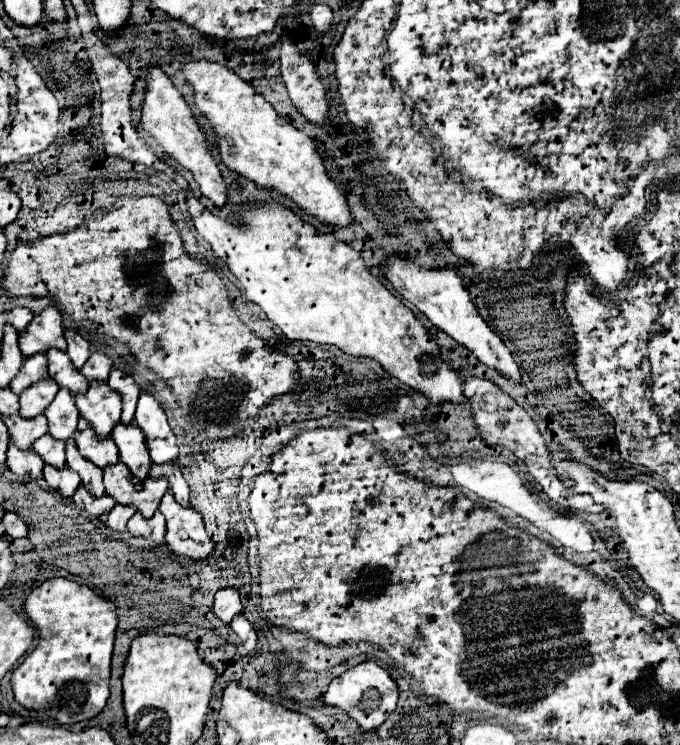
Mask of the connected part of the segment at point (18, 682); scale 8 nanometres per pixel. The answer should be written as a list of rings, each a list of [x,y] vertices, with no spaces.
[[[51,578],[27,596],[25,612],[39,630],[39,642],[13,670],[15,700],[27,710],[47,712],[59,724],[71,726],[95,718],[109,698],[109,680],[97,678],[97,674],[111,674],[115,604],[73,580]]]

